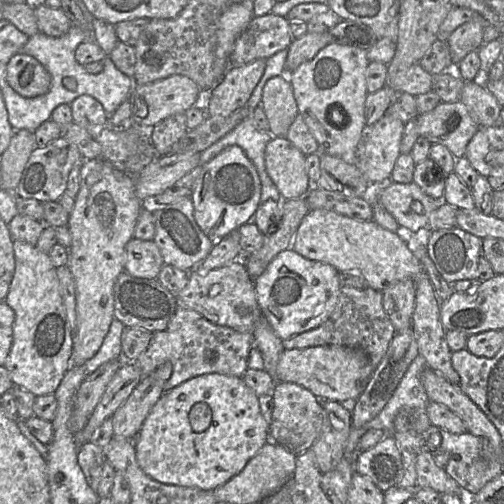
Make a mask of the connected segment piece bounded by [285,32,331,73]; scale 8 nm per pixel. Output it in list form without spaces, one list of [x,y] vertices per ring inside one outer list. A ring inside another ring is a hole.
[[[329,32],[305,33],[292,40],[285,61],[285,73],[292,72],[302,63],[313,59],[317,53],[331,43]]]

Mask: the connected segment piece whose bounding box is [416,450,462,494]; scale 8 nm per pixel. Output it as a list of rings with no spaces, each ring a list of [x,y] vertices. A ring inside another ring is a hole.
[[[423,450],[416,460],[417,488],[431,488],[440,494],[458,493],[461,488],[446,473],[444,468],[436,465],[432,454]]]

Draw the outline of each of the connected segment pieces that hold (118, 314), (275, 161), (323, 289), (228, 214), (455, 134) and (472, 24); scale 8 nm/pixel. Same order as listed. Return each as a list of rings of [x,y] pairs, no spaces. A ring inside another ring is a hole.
[[[123,271],[113,288],[114,317],[125,327],[143,328],[151,333],[165,330],[179,305],[176,297],[158,279],[138,278]]]
[[[273,136],[267,143],[266,171],[284,200],[305,197],[313,185],[306,172],[305,158],[286,137]]]
[[[293,249],[280,252],[254,283],[262,313],[282,340],[324,323],[333,313],[341,290],[339,271],[335,267],[304,258]]]
[[[230,145],[202,165],[191,195],[195,221],[214,242],[223,239],[241,225],[253,221],[261,204],[261,191],[261,181],[251,160],[240,146]]]
[[[461,101],[441,102],[433,110],[416,117],[420,136],[431,144],[447,147],[456,159],[465,156],[466,147],[479,125]]]
[[[477,15],[459,26],[448,38],[453,66],[456,66],[470,52],[477,51],[483,45],[483,31],[486,20]]]

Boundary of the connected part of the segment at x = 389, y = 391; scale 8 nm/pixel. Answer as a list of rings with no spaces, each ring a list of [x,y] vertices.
[[[412,328],[395,334],[387,352],[375,368],[363,393],[355,402],[350,404],[353,428],[362,428],[382,411],[392,397],[408,367],[418,355],[418,343]]]

